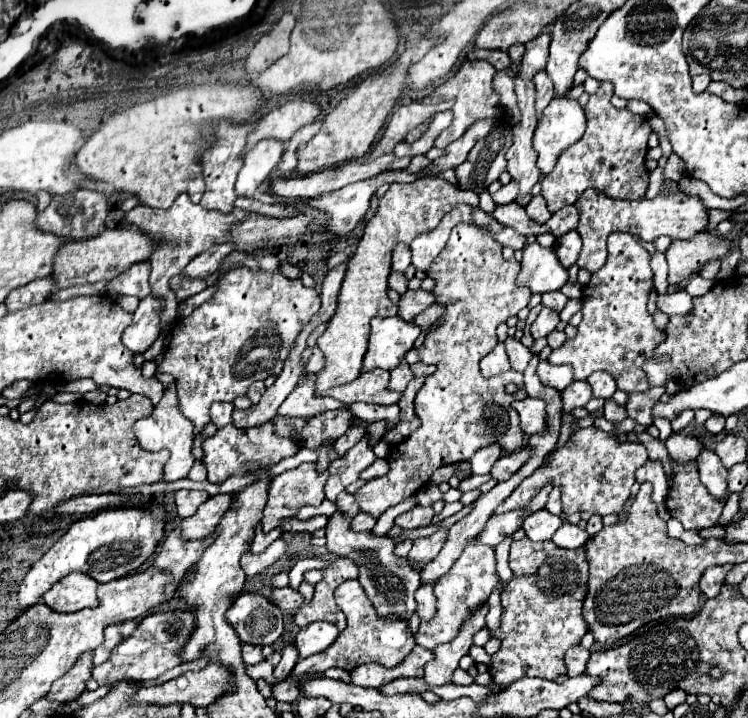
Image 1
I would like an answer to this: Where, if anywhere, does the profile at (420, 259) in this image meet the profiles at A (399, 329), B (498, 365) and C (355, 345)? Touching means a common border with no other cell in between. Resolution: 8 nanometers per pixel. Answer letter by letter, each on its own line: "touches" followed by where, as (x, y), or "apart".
A: apart
B: apart
C: touches (442, 218)

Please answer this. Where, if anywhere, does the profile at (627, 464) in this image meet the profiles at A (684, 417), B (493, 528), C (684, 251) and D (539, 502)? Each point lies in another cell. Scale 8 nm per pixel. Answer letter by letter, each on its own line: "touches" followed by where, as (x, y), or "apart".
A: apart
B: touches (510, 510)
C: apart
D: touches (538, 491)

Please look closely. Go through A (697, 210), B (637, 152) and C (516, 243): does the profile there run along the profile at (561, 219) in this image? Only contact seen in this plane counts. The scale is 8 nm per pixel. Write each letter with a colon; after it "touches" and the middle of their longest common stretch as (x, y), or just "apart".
A: touches (578, 215)
B: touches (562, 207)
C: apart

